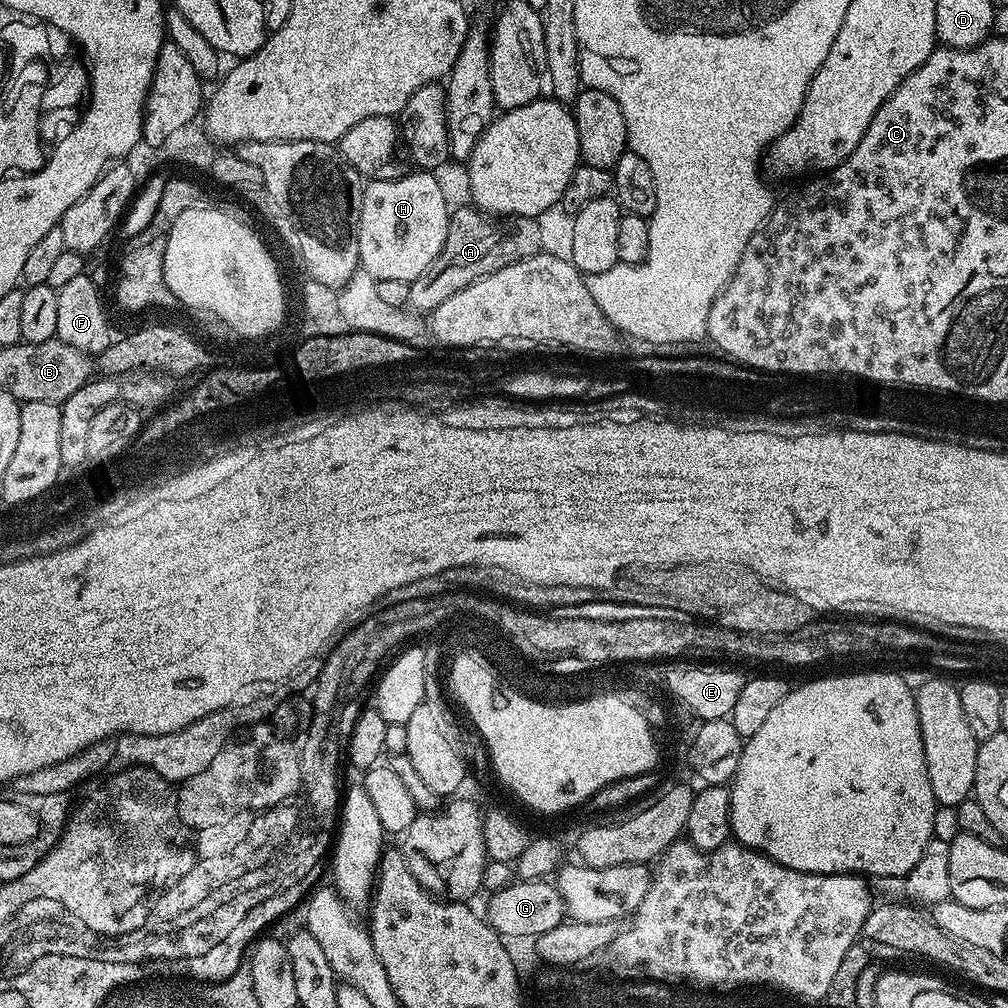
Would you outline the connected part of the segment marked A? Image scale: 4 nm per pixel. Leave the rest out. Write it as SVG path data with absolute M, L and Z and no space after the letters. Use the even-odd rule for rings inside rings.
M475 206L467 207L451 209L446 242L438 258L434 258L434 262L430 262L430 266L409 283L407 307L413 313L430 314L442 306L450 294L466 290L466 286L502 270L502 266L537 256L545 247L539 219L530 216L502 216L496 219Z

